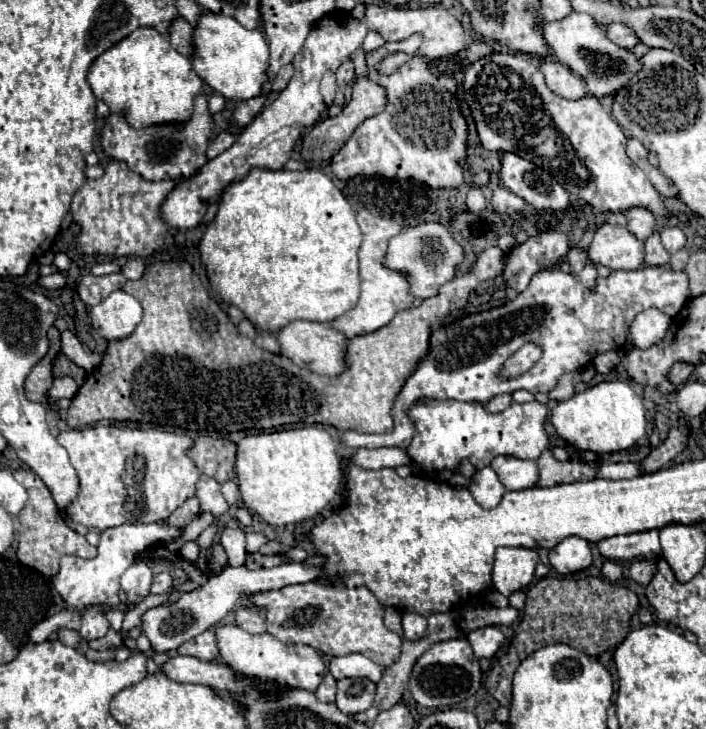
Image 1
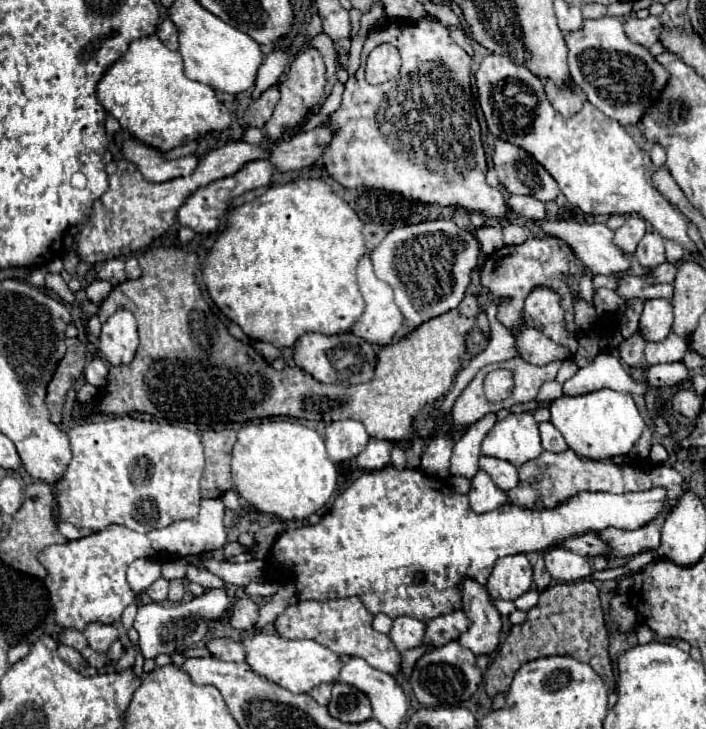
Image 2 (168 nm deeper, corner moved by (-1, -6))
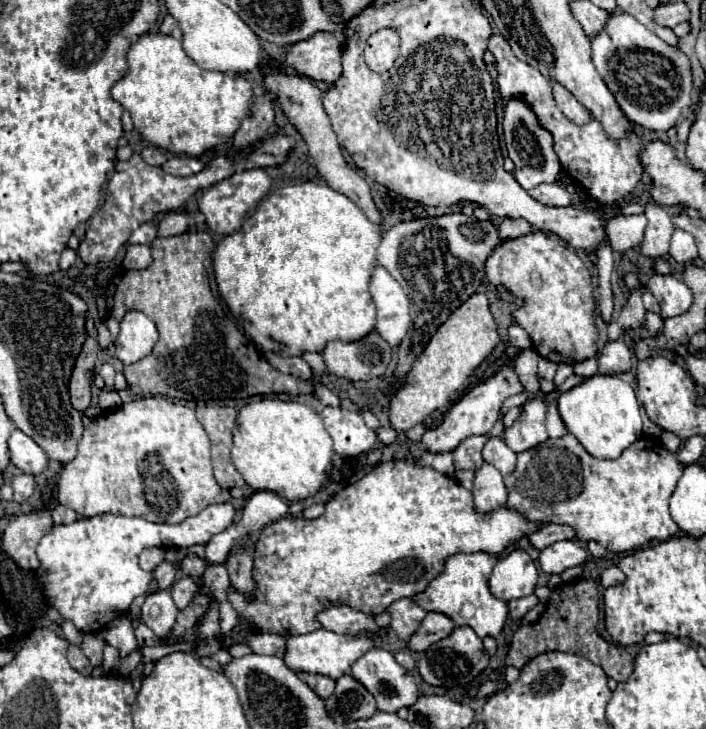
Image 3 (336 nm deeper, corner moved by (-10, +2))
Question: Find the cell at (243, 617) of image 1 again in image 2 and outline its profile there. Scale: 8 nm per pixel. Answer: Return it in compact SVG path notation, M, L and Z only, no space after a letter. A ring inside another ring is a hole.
M243 596L233 604L233 612L231 612L229 622L233 628L249 632L249 630L253 630L257 616L259 616L259 606L249 596Z

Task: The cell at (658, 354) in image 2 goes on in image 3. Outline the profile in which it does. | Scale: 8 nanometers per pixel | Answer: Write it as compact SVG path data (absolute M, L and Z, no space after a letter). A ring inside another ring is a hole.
M646 312L646 318L644 318L644 324L646 324L646 330L650 332L650 336L658 336L662 332L662 318L654 312Z

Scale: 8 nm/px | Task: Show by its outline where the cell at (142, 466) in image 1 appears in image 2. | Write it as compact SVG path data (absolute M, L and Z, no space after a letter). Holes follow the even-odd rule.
M131 416L95 420L77 424L67 432L73 458L63 478L53 486L63 522L93 532L109 524L149 532L199 514L199 480L205 460L197 432Z

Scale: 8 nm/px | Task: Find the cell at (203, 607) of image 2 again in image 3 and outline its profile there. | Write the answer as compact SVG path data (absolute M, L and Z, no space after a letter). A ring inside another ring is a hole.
M158 590L156 594L148 596L144 606L142 606L142 614L140 614L140 622L144 618L144 624L160 638L166 640L176 624L176 616L178 616L178 608L170 596L168 590Z

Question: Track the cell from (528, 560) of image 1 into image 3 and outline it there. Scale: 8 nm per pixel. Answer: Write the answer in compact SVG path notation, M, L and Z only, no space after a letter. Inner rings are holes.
M516 548L508 556L498 560L488 580L488 586L496 598L508 602L512 598L532 594L536 582L538 582L538 568L534 560L528 556L528 552Z

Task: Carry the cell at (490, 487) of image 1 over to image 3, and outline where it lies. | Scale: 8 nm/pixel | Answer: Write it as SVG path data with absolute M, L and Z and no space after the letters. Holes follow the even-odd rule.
M484 464L480 470L476 470L472 494L474 494L474 506L478 512L492 512L504 506L508 500L504 478L492 464Z

